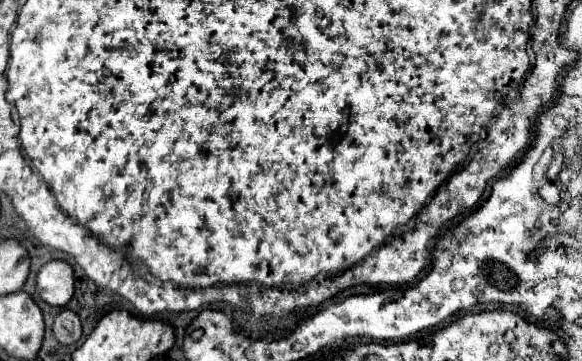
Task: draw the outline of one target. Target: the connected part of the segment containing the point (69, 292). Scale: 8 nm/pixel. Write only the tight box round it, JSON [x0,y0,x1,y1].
[37,260,73,306]

